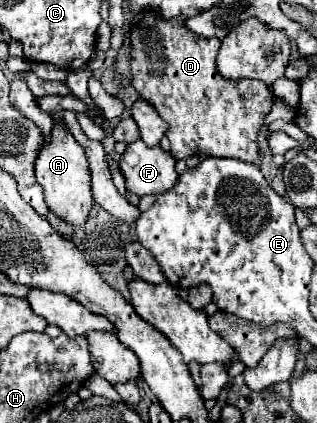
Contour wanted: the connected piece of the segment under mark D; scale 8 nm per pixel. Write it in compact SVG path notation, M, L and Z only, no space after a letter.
M186 18L174 20L142 20L132 34L128 34L134 48L132 58L132 86L148 100L162 120L166 120L166 136L170 140L170 152L176 160L186 160L192 154L206 154L214 158L236 158L242 162L256 162L260 158L258 132L264 126L264 118L270 112L274 100L270 86L260 80L222 80L216 70L216 54L220 42L216 38L204 40L186 32Z

